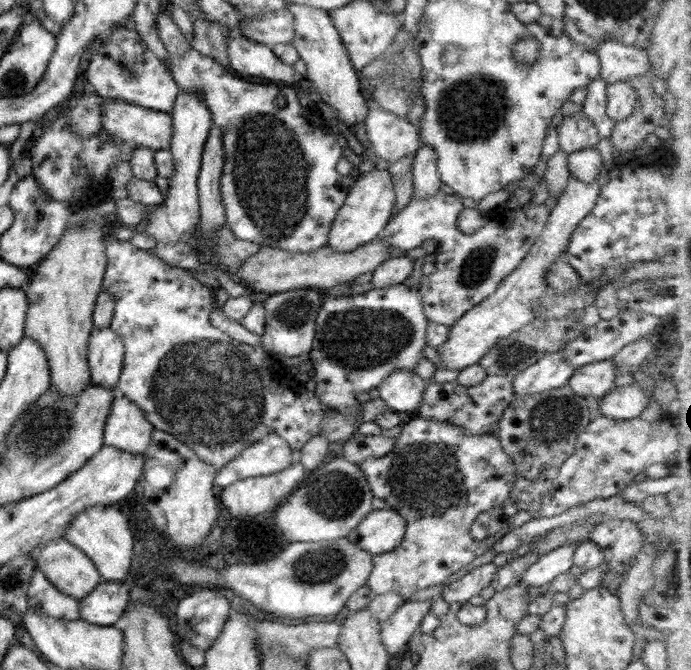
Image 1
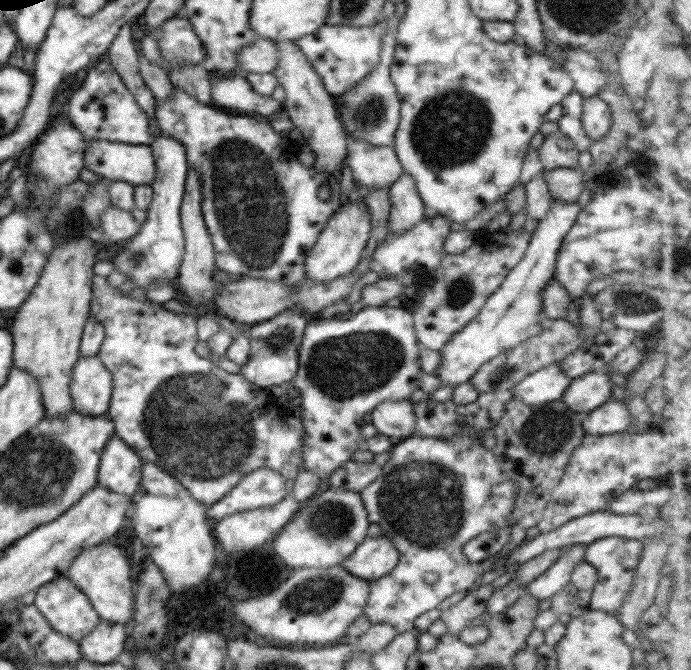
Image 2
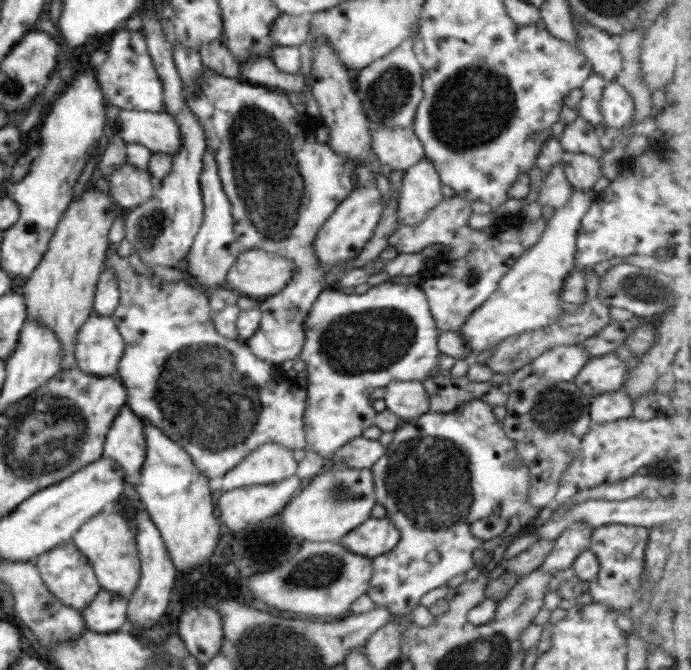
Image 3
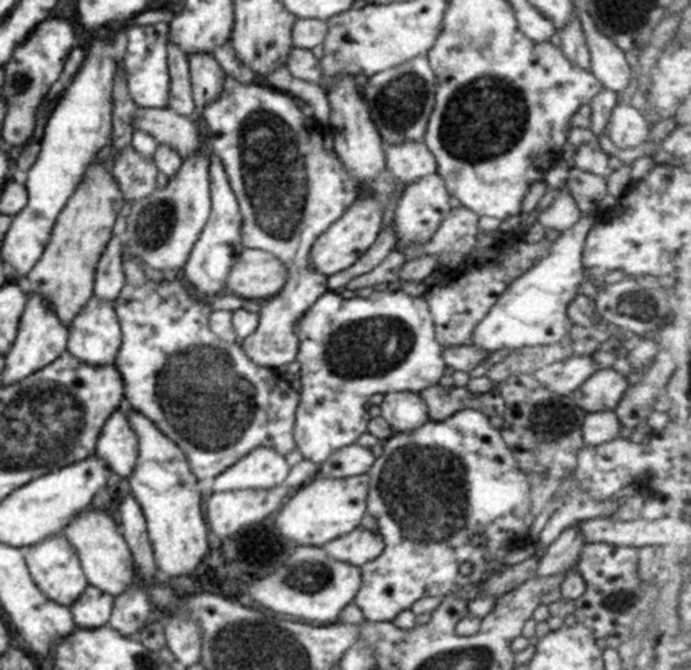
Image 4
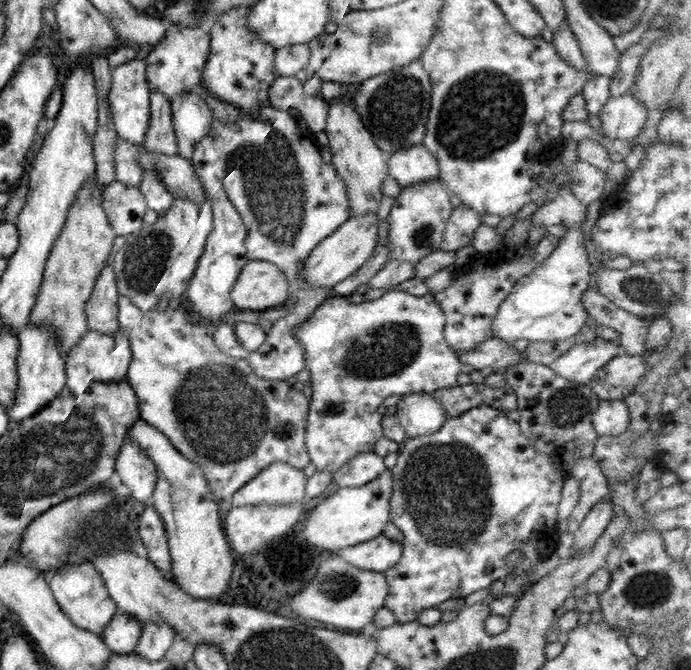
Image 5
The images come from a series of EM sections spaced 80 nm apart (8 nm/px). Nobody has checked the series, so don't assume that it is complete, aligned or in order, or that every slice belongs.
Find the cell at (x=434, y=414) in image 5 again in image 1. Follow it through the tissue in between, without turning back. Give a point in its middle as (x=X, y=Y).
(x=400, y=391)

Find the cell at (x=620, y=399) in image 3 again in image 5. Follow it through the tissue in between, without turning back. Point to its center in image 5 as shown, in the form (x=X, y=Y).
(x=612, y=418)

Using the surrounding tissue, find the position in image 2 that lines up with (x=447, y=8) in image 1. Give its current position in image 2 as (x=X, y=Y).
(x=422, y=30)

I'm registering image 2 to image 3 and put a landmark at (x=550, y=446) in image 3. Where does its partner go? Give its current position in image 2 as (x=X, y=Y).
(x=542, y=463)

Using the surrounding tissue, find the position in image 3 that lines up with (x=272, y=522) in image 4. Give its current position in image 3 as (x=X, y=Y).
(x=282, y=521)

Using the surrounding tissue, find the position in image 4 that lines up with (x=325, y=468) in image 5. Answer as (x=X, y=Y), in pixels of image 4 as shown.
(x=307, y=461)

